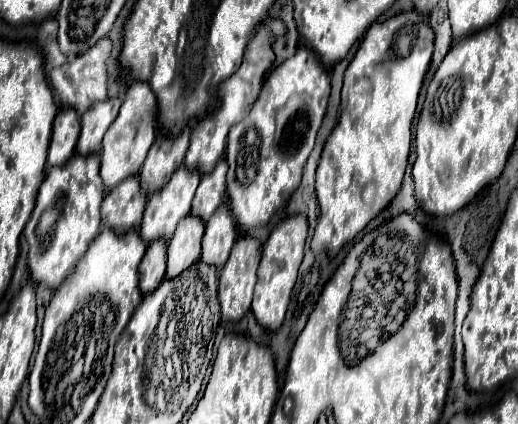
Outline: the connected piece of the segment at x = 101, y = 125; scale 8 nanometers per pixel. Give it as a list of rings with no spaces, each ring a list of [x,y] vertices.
[[[113,97],[107,101],[101,101],[97,105],[91,105],[87,113],[81,117],[81,135],[77,141],[77,153],[89,155],[101,151],[101,141],[109,125],[119,115],[121,99]]]

